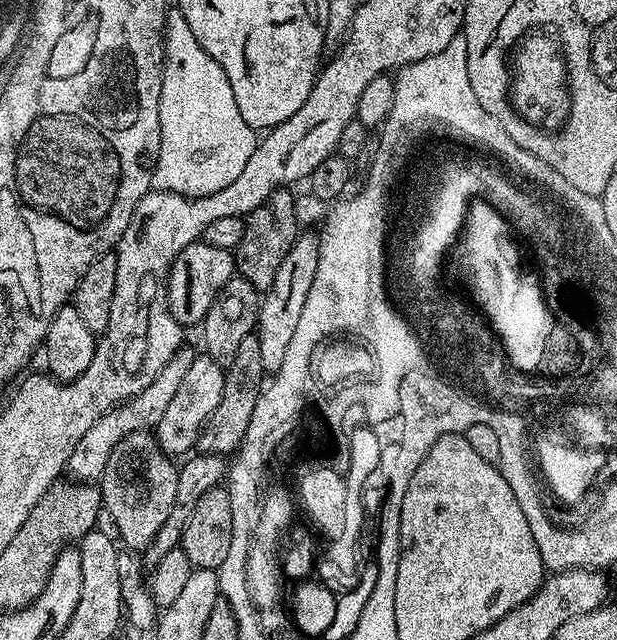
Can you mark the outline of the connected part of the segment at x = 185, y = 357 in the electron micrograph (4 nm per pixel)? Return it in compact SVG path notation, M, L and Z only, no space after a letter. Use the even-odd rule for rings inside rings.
M191 345L180 347L178 353L174 353L174 357L170 357L170 361L164 366L162 373L158 373L158 377L154 377L154 381L150 381L150 385L146 385L146 389L142 389L142 393L133 395L125 403L121 403L113 411L107 411L101 419L94 421L94 425L90 425L87 433L82 433L82 441L78 441L78 445L74 445L74 453L70 453L70 461L66 468L67 474L76 481L99 480L106 469L106 461L110 461L110 453L114 453L114 445L118 445L118 441L122 441L122 437L135 431L155 428L156 423L162 421L162 413L166 413L170 401L174 398L175 390L178 389L178 385L182 385L182 377L186 377L186 372L190 369L192 362L196 360L197 354L197 348L194 349Z

